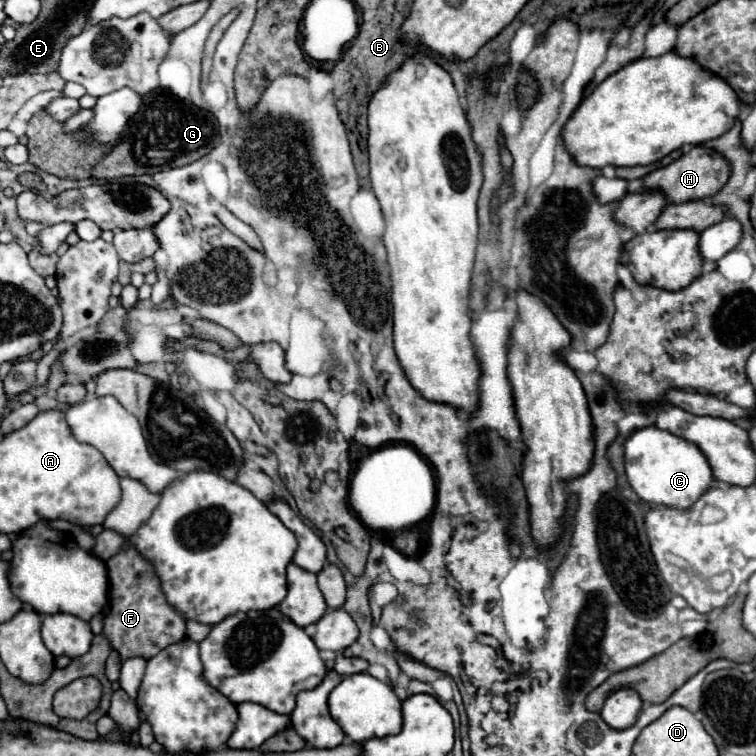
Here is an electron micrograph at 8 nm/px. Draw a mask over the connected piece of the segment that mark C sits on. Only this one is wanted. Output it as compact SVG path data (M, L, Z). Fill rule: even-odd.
M655 426L635 430L625 442L625 474L631 488L643 502L663 504L677 510L691 508L713 482L711 466L695 444Z

